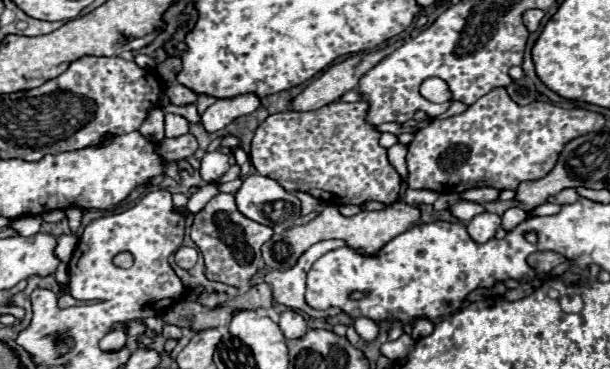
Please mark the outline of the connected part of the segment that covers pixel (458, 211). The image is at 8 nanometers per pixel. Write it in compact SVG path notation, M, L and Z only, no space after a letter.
M460 201L458 205L450 207L450 211L452 211L452 215L454 215L454 217L458 217L460 221L470 221L474 215L480 215L480 213L484 213L486 209L484 209L484 205L480 205L480 203Z

